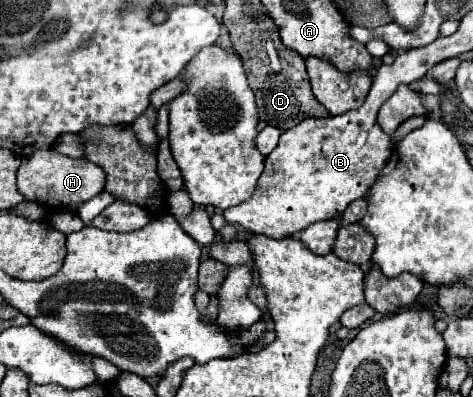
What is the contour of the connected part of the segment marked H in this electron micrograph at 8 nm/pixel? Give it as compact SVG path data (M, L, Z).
M42 149L22 159L16 179L18 179L18 191L20 195L24 195L26 201L38 203L48 213L62 213L62 211L76 213L82 203L102 193L106 175L98 165L90 163L88 159L68 159L66 155L54 149Z

